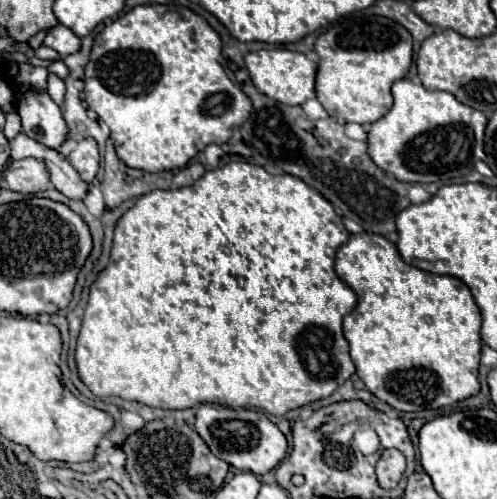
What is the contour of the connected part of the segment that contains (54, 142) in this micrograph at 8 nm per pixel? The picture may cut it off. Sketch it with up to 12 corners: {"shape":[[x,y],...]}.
{"shape":[[22,92],[22,132],[60,148],[68,128],[46,92]]}

